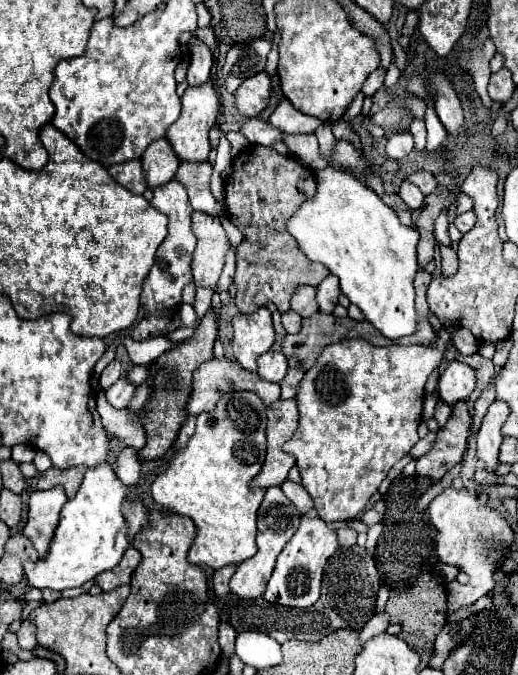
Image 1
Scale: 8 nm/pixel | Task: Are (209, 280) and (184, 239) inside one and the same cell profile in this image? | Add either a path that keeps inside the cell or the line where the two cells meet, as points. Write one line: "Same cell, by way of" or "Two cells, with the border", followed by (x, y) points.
Two cells, with the border (193, 282), (191, 263), (193, 253), (196, 247), (196, 237), (192, 230), (192, 214), (194, 213), (194, 211)

